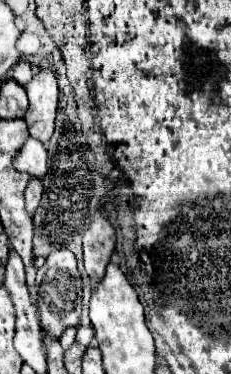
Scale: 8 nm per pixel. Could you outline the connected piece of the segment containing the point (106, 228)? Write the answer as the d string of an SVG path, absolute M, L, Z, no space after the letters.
M97 212L83 236L83 266L93 284L101 282L115 250L115 230L109 220Z

